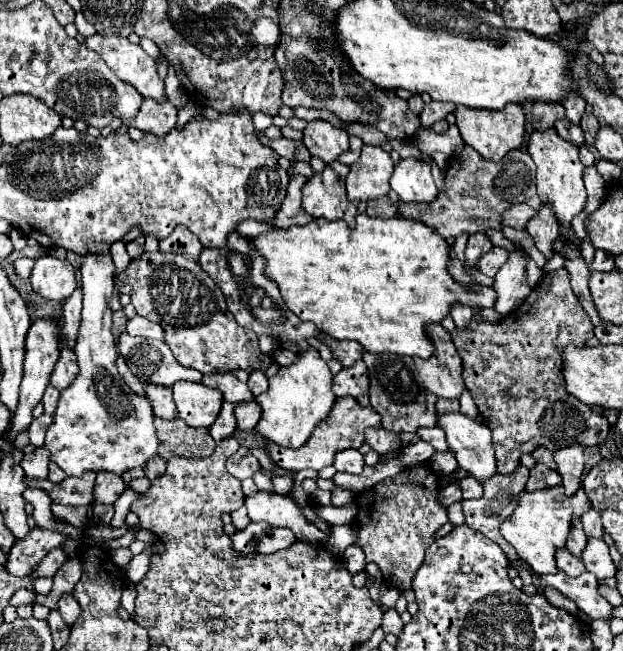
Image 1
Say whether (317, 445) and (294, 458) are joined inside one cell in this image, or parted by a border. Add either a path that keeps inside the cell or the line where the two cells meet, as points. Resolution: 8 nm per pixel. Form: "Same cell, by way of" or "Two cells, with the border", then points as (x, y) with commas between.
Same cell, by way of (306, 455)

